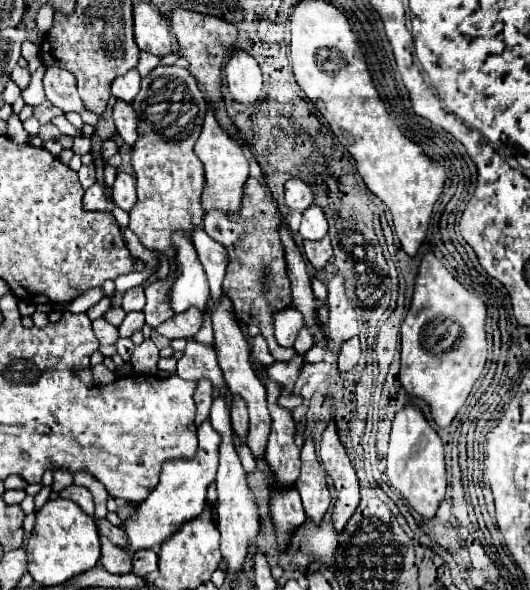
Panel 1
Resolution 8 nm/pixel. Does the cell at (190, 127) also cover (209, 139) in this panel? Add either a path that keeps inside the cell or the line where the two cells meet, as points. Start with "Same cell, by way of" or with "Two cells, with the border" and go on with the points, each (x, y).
Two cells, with the border (205, 214), (201, 206), (201, 196), (205, 183), (204, 168), (202, 161), (200, 161), (200, 158), (194, 151), (194, 147), (201, 133), (209, 108)

